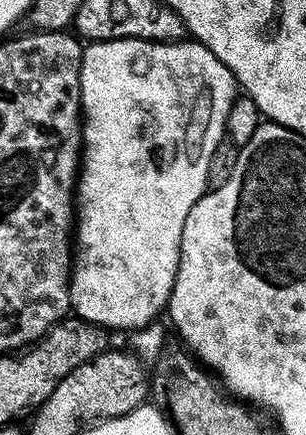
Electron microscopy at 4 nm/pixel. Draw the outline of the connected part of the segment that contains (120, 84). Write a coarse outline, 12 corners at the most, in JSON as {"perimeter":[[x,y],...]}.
{"perimeter":[[195,41],[88,43],[71,310],[172,297],[236,78]]}

